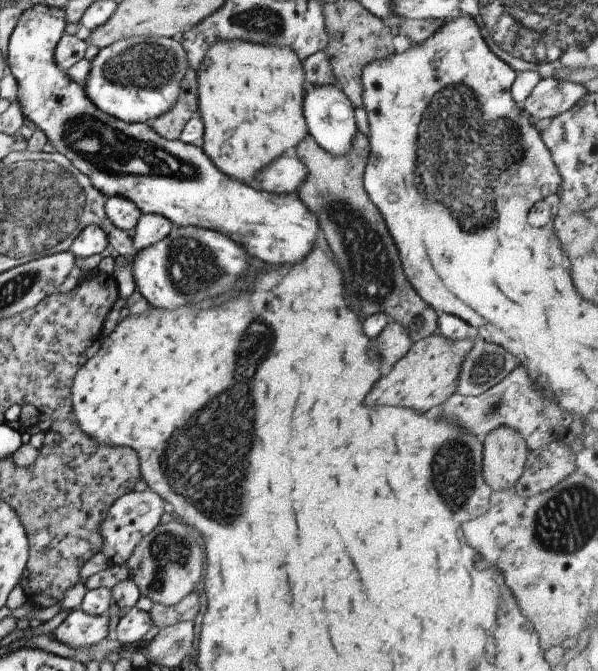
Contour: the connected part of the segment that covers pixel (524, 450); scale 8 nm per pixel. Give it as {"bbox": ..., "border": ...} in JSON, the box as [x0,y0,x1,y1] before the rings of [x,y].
{"bbox":[483,426,530,491],"border":[[[501,426],[491,430],[483,443],[483,477],[493,491],[516,486],[525,469],[530,448],[514,429]]]}

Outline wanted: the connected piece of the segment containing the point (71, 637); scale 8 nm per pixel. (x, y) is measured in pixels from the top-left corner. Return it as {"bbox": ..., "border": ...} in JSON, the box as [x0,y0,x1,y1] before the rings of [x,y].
{"bbox":[52,609,109,647],"border":[[[74,609],[52,631],[56,640],[68,647],[93,647],[109,636],[109,615],[91,615]]]}

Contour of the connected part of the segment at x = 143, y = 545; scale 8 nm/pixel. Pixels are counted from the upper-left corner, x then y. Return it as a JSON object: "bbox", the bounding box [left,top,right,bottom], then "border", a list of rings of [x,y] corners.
{"bbox":[128,519,204,606],"border":[[[173,519],[168,524],[159,524],[145,536],[128,559],[129,578],[138,586],[140,594],[153,603],[172,606],[188,596],[202,578],[204,552],[196,544],[190,528],[180,520]]]}

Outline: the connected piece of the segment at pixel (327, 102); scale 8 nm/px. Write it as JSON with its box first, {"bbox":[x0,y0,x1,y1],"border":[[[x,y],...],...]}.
{"bbox":[303,85,357,155],"border":[[[314,85],[305,88],[303,98],[303,115],[311,137],[330,154],[343,155],[349,152],[357,134],[357,122],[352,101],[336,85]]]}

